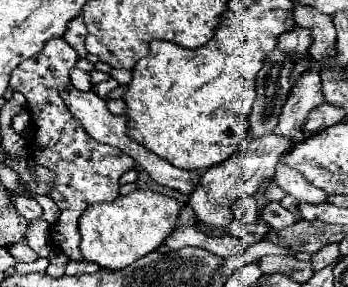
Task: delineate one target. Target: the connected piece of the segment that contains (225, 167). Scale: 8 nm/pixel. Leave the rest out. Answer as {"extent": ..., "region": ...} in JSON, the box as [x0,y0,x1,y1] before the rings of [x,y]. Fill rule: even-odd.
{"extent":[190,134,290,236],"region":[[[274,134],[262,136],[262,138],[252,140],[246,148],[238,150],[238,154],[234,154],[234,158],[228,158],[226,162],[222,162],[222,166],[214,166],[202,174],[198,190],[194,190],[194,194],[190,194],[190,206],[196,212],[198,222],[206,226],[206,230],[204,230],[206,236],[224,236],[224,228],[230,226],[230,222],[234,218],[232,210],[230,210],[232,202],[236,198],[254,196],[258,192],[258,188],[274,176],[274,166],[288,148],[290,148],[290,142],[280,136],[274,136]]]}

